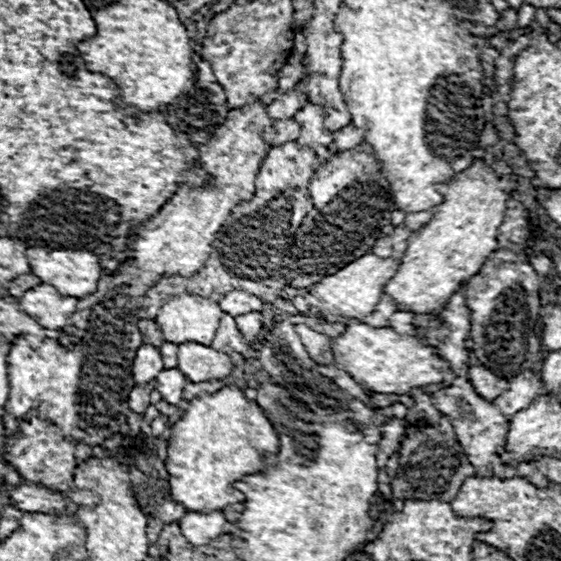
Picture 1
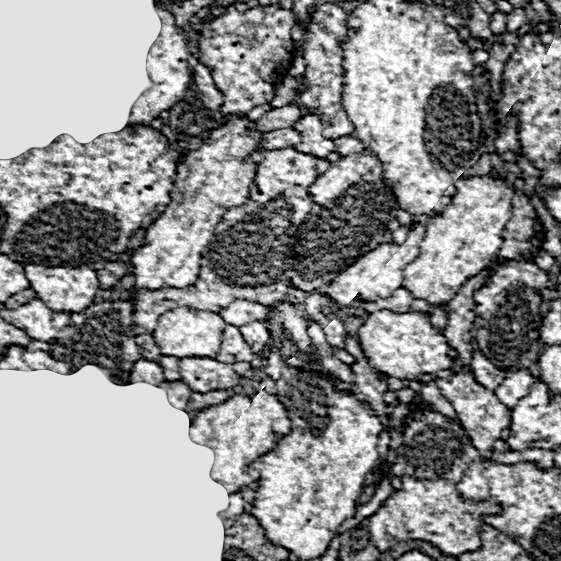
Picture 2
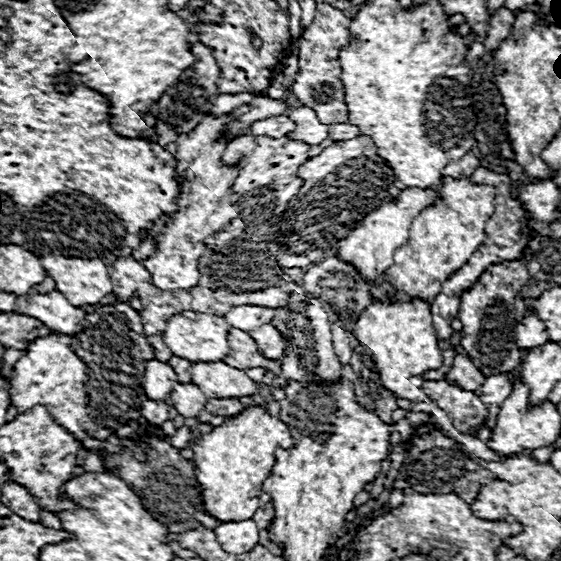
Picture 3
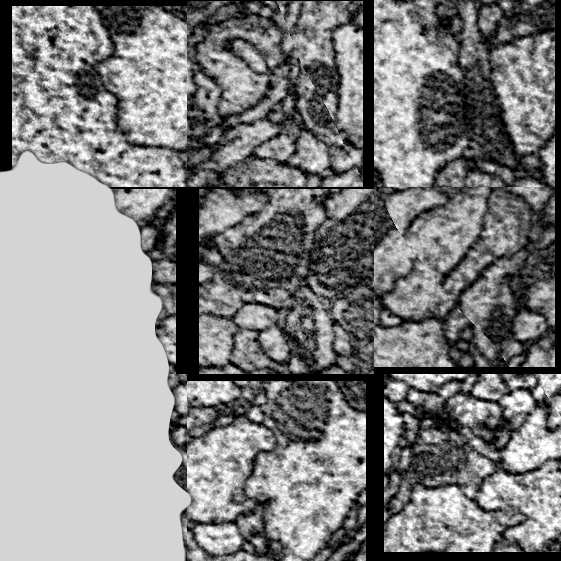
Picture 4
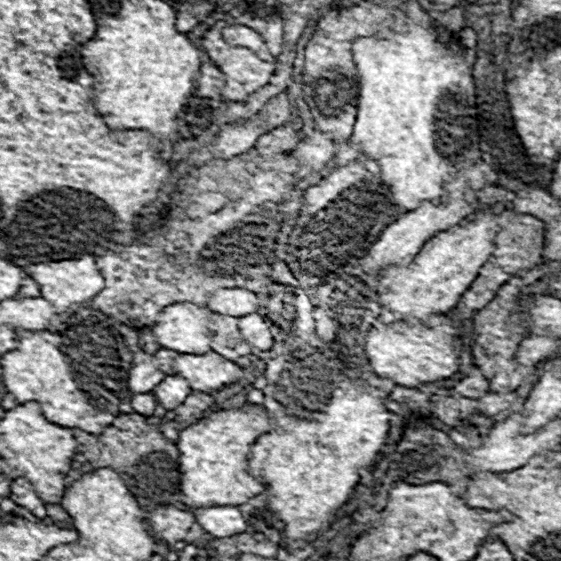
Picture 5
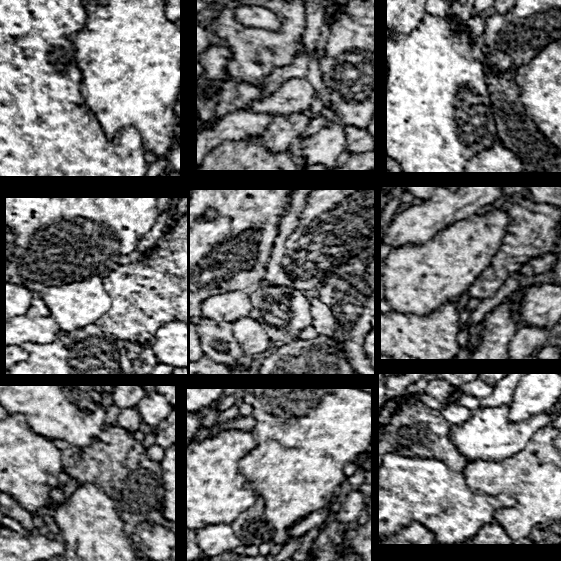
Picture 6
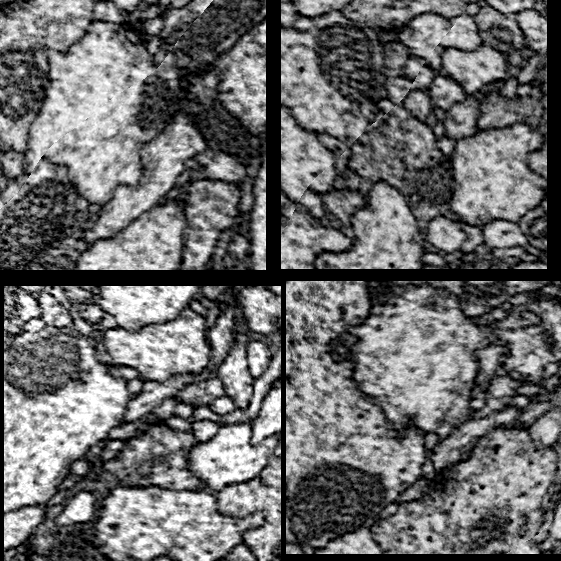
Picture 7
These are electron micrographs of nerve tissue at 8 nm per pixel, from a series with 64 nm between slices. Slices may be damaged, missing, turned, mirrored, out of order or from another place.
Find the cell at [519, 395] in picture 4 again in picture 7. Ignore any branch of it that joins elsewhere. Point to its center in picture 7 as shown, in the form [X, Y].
[224, 405]

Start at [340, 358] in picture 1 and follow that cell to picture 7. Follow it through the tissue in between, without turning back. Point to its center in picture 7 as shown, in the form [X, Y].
[160, 350]

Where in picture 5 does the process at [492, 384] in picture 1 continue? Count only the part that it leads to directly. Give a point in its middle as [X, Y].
[474, 386]

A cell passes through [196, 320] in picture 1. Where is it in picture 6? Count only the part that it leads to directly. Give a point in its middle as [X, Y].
[176, 344]

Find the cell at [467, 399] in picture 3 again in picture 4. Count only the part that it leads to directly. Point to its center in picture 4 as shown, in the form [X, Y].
[483, 417]

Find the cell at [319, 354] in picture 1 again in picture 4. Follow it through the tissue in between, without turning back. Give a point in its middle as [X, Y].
[343, 346]

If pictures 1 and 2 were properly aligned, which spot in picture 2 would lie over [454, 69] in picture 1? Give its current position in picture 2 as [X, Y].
[449, 77]

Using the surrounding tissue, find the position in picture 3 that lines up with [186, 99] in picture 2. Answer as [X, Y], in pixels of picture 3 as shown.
[182, 78]

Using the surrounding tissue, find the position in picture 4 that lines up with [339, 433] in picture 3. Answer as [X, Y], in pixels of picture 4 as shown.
[328, 441]

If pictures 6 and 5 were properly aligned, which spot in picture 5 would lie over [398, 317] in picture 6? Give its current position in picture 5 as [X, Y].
[395, 334]

